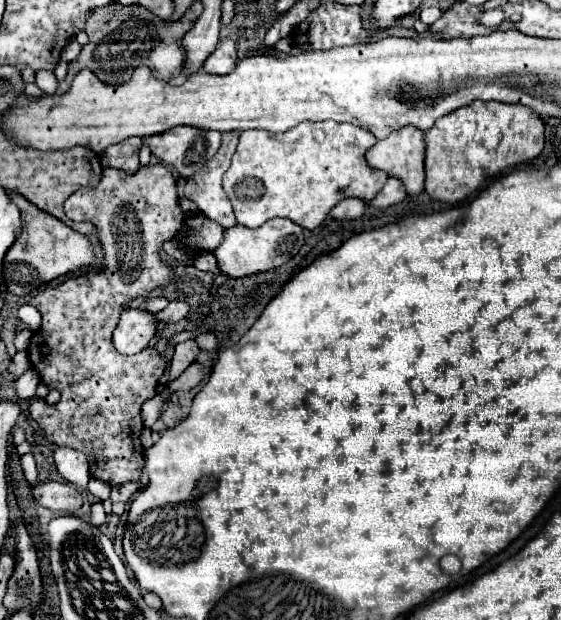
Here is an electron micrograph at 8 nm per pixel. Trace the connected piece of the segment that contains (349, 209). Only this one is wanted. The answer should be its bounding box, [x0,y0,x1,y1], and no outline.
[330,198,366,220]

